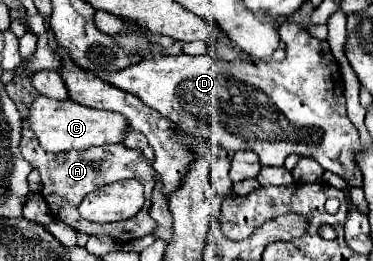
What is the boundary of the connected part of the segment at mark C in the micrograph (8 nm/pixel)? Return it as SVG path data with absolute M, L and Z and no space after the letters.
M38 97L32 101L28 109L28 127L38 137L40 145L48 153L62 153L62 151L82 151L96 145L106 143L120 143L124 137L124 129L128 127L126 119L120 113L112 111L98 111L86 105L78 105L76 101L54 101L48 97Z

